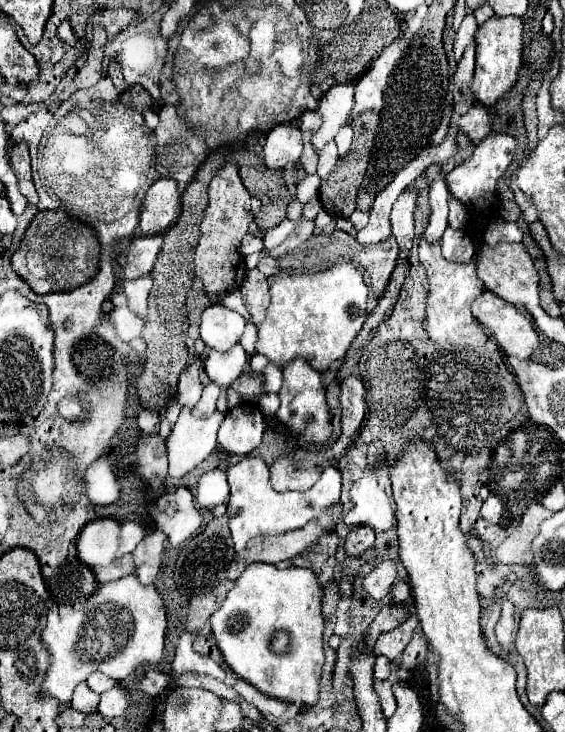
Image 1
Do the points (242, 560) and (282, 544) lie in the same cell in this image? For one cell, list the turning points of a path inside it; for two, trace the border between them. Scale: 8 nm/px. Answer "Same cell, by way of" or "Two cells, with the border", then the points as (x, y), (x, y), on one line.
Same cell, by way of (256, 556)

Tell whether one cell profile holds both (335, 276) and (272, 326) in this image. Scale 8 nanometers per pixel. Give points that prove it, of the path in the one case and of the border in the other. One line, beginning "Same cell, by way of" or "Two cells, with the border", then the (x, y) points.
Same cell, by way of (292, 308), (282, 316)

